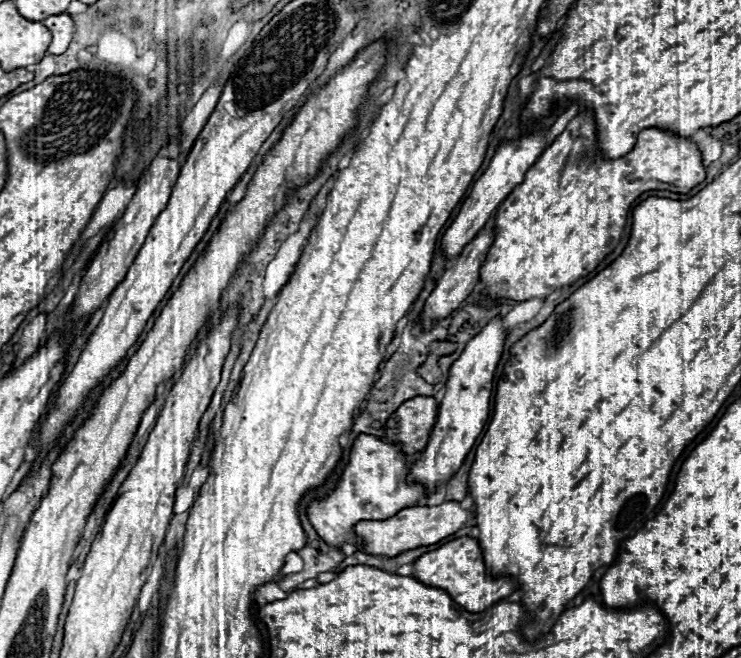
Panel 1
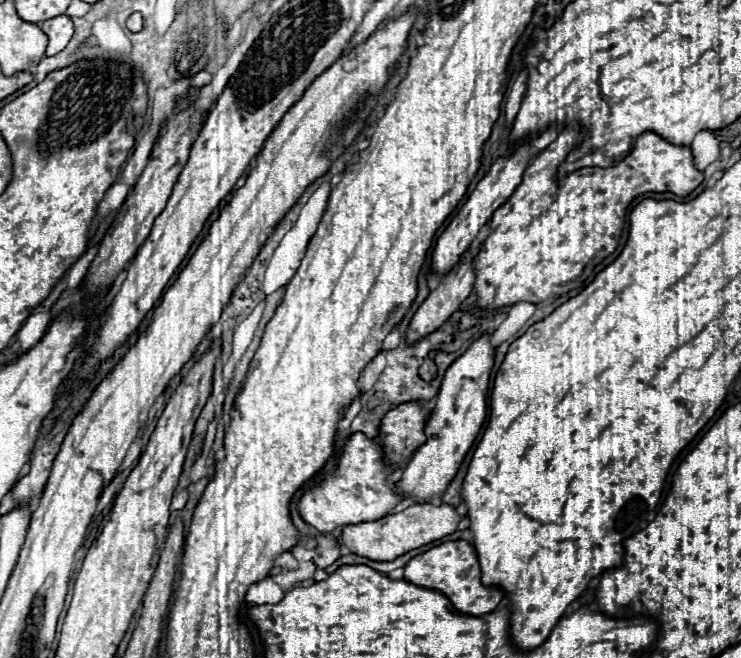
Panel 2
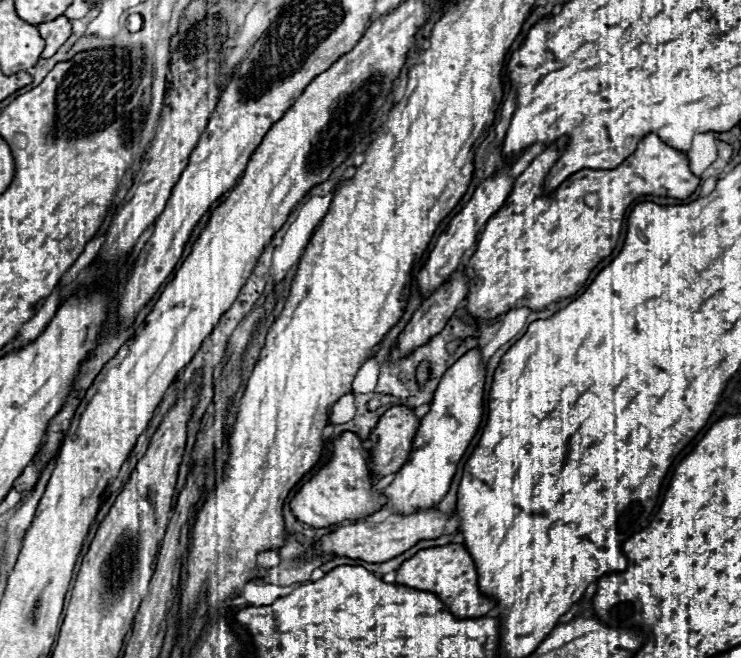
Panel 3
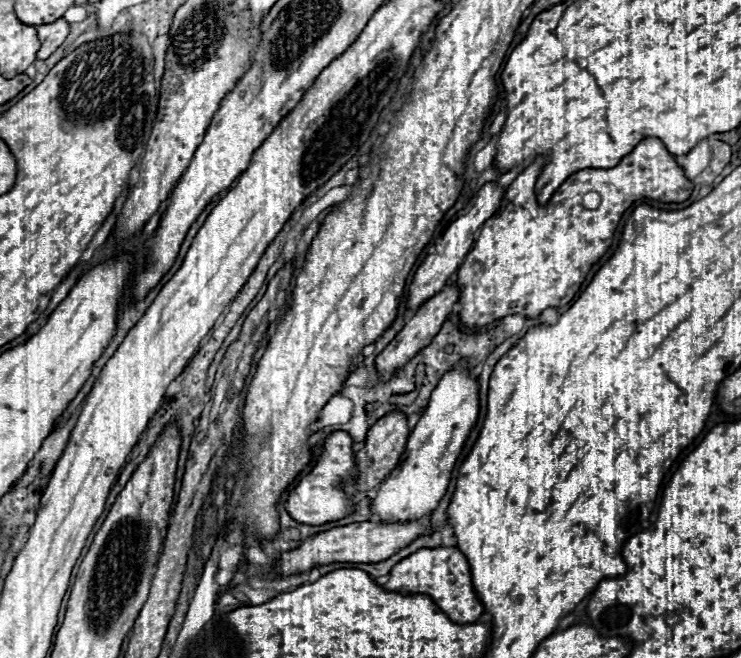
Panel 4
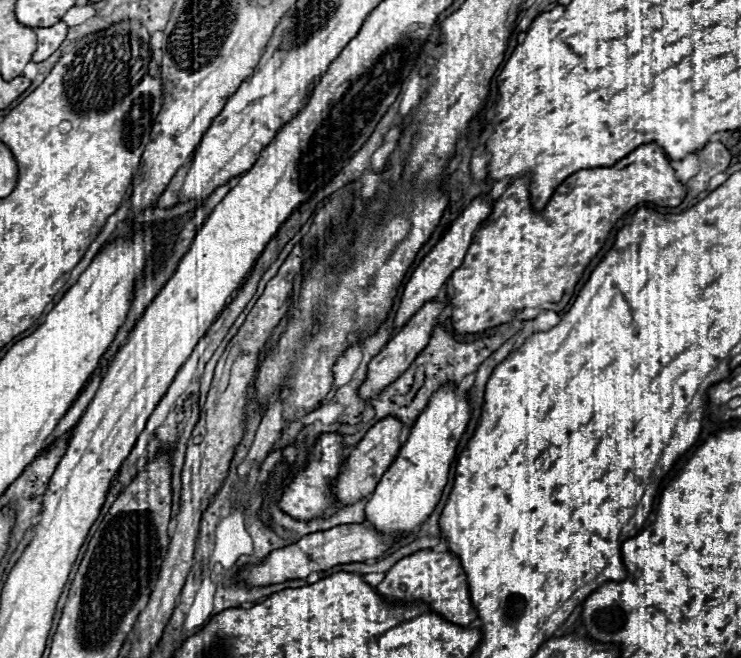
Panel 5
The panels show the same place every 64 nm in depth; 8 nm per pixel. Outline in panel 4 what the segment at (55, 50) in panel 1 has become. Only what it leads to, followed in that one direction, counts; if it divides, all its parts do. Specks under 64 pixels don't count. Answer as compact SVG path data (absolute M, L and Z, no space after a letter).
M60 18L60 20L52 22L52 24L38 26L38 38L42 42L42 48L36 54L36 58L38 60L46 60L66 40L68 32L70 32L70 24L64 18Z

